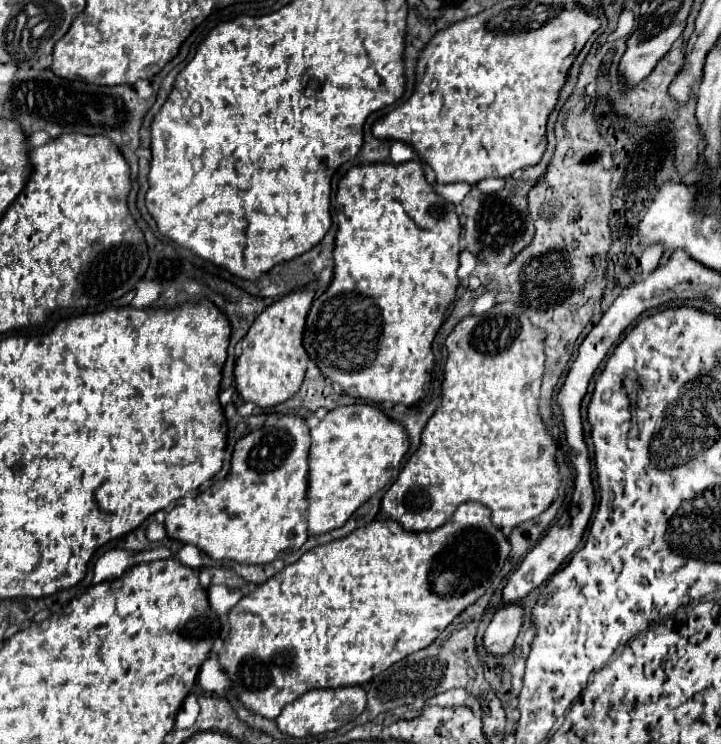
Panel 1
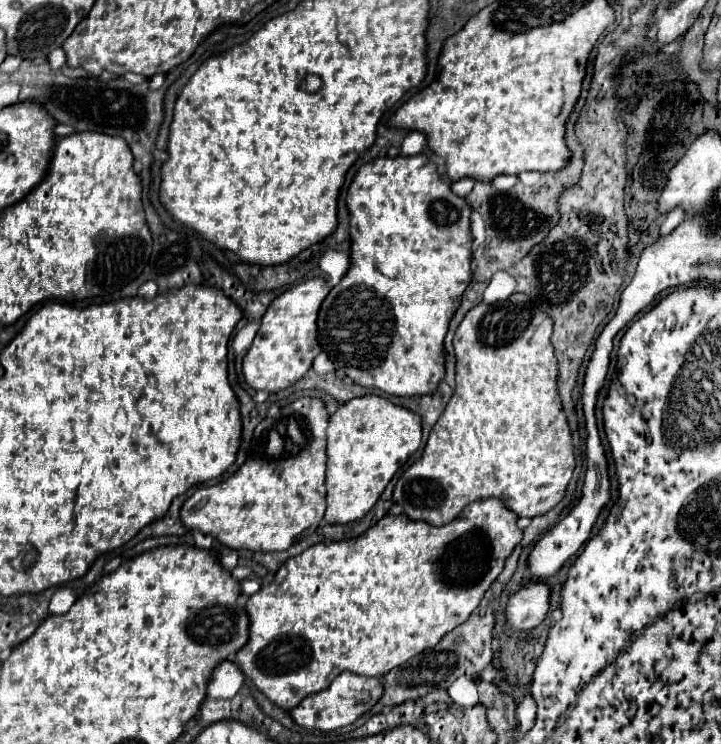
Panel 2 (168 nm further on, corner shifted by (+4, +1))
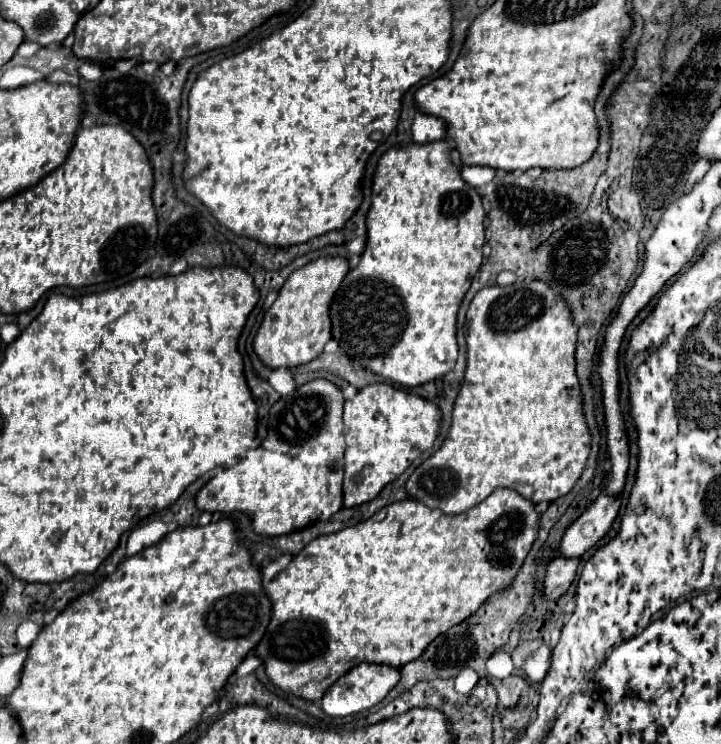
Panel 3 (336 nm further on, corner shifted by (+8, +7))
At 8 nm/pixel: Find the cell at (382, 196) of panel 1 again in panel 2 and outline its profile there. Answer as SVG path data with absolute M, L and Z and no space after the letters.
M414 155L414 157L382 157L374 159L358 169L354 175L348 195L346 195L346 205L350 211L350 267L342 281L330 289L326 299L320 305L318 311L318 341L322 351L328 355L328 359L336 365L336 369L344 369L344 373L358 385L368 387L368 389L380 389L388 395L398 395L398 397L412 397L412 395L430 395L438 381L444 377L444 337L448 331L448 323L456 309L460 307L460 297L464 289L468 287L472 273L470 273L470 205L466 199L456 197L448 189L448 181L440 177L436 163L432 163L426 155Z

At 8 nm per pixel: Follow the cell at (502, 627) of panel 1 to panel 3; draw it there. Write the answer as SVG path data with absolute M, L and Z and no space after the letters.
M560 555L548 565L548 569L546 569L546 583L544 583L546 599L554 601L554 599L558 599L560 595L564 595L568 591L570 583L576 577L578 565L580 565L580 559L560 557Z

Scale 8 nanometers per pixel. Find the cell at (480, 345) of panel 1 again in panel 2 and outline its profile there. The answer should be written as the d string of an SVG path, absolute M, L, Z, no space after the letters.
M514 293L506 301L494 303L494 305L478 303L476 307L472 307L466 313L466 317L460 323L460 327L456 329L454 341L452 341L454 355L456 355L456 389L450 397L446 409L442 411L440 419L436 421L434 429L430 431L422 457L400 475L400 479L394 487L394 493L392 493L394 503L402 507L404 515L408 519L424 521L428 525L440 527L440 525L452 521L454 517L458 517L458 513L464 509L464 505L468 505L476 499L488 499L488 497L496 497L496 499L502 497L506 507L510 511L514 511L518 517L536 517L536 515L548 513L564 497L564 491L566 491L568 481L574 471L574 453L572 453L572 437L570 437L570 429L566 423L566 415L562 413L560 397L556 393L556 357L554 357L552 343L550 343L550 335L552 335L552 319L546 313L540 313L540 309L536 309L536 305L532 305L530 299L522 293Z

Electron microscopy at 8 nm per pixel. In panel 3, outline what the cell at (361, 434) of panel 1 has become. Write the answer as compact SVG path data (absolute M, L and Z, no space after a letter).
M372 383L360 389L354 399L346 401L344 425L344 507L354 507L372 501L388 483L400 477L418 455L432 449L442 427L442 411L436 403L396 389L390 383Z

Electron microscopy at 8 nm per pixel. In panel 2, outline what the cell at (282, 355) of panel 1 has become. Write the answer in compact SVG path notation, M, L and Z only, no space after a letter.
M308 279L284 291L270 303L254 343L242 361L244 379L254 391L282 391L288 385L294 385L310 369L312 359L320 353L320 345L316 341L316 313L328 291L330 289L324 279Z

